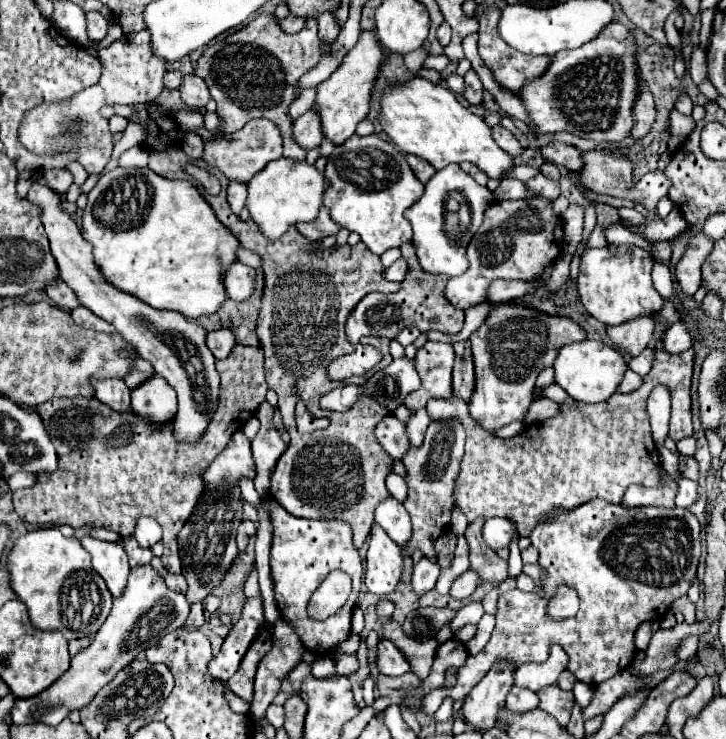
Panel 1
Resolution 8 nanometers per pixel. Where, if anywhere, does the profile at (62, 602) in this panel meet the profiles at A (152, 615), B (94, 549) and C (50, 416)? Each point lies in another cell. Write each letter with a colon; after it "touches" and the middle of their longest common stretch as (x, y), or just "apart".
A: touches (104, 620)
B: touches (95, 570)
C: touches (49, 526)

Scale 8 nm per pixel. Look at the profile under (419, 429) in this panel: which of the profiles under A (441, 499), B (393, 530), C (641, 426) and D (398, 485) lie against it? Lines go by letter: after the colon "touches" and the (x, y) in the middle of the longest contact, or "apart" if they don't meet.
A: touches (423, 437)
B: apart
C: touches (428, 413)
D: apart

